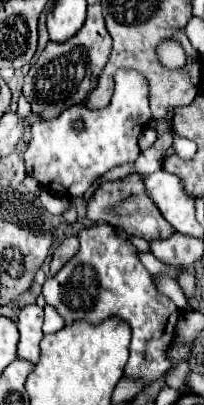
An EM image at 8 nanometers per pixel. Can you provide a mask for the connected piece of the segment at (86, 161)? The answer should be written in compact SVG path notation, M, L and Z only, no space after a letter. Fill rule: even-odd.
M117 70L115 92L107 108L89 110L75 106L67 108L67 116L61 112L55 120L41 120L31 126L31 142L23 154L27 176L35 178L47 190L53 186L59 194L69 194L71 198L83 196L83 192L111 168L135 162L141 152L137 138L151 118L147 80L135 70ZM77 118L83 118L85 132L75 134L71 130L71 122Z

